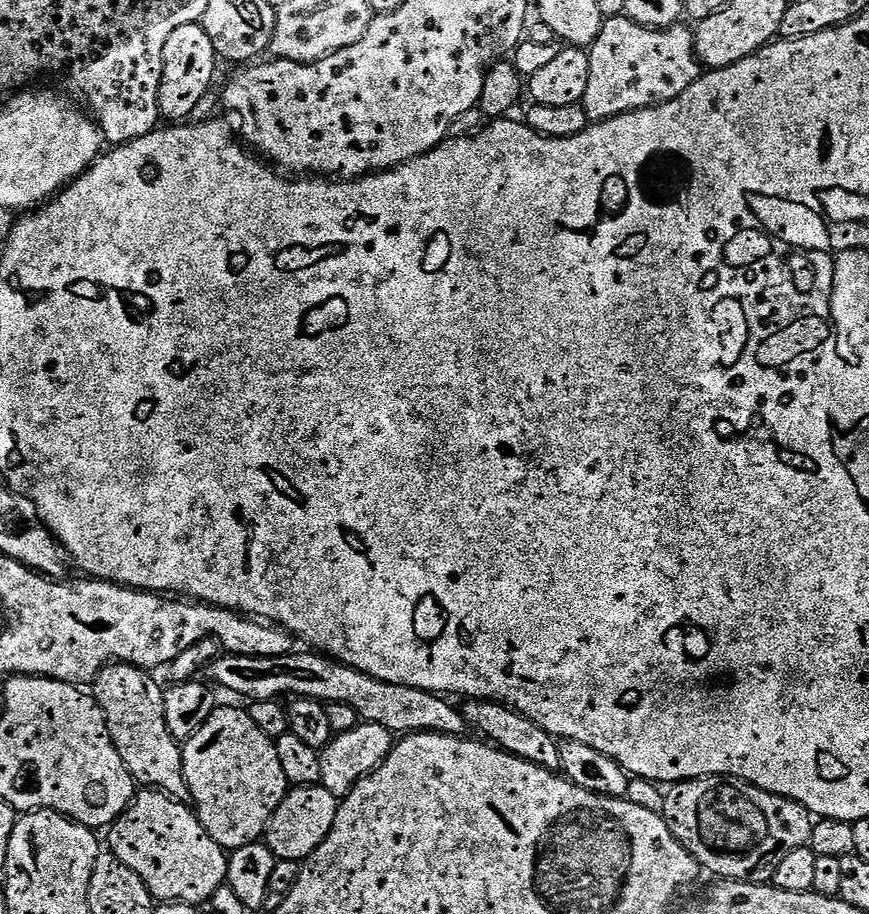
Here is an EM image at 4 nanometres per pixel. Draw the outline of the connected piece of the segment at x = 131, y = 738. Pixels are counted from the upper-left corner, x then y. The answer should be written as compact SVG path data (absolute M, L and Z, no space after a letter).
M117 663L109 667L103 677L104 689L98 695L98 703L108 717L112 740L132 777L149 789L159 790L173 798L184 798L190 792L184 769L185 753L170 734L170 726L166 722L165 689L160 689L159 682L152 676L155 675L133 664Z

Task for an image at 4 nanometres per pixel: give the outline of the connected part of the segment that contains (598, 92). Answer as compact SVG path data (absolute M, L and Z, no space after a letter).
M628 15L605 19L604 29L590 49L593 75L582 101L593 121L610 120L622 114L657 108L660 104L686 94L686 90L690 90L690 86L694 86L694 82L700 80L702 61L697 55L696 33L692 28L682 27L648 28L632 21Z

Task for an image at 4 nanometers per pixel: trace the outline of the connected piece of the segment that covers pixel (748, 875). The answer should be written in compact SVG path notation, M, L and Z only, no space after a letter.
M707 776L701 780L684 780L680 784L675 785L675 787L671 789L671 792L667 799L665 799L664 807L662 809L664 821L670 826L670 834L674 834L674 838L678 838L680 845L682 845L682 847L684 847L686 851L695 858L696 863L700 865L705 873L713 872L714 875L720 876L716 878L719 878L721 881L739 882L741 884L758 884L771 881L776 875L778 866L782 866L782 862L787 856L794 854L794 850L802 850L811 845L814 817L806 806L802 806L798 802L794 802L785 796L770 794L758 786L747 784L744 780L738 780L726 776Z

